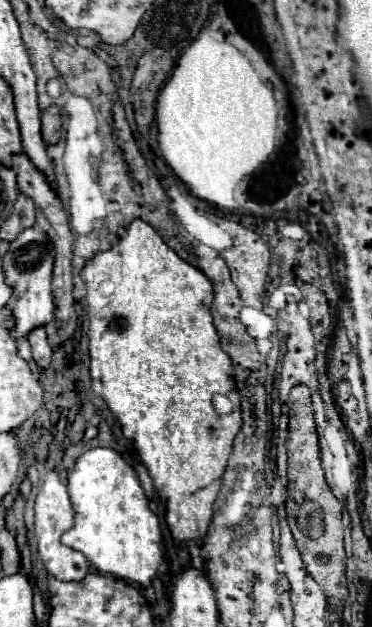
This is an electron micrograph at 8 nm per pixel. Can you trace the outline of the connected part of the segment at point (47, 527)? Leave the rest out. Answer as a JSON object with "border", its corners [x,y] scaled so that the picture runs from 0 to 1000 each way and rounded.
{"border":[[[132,751],[94,799],[94,863],[121,907],[159,927],[218,927],[239,914],[239,898],[223,888],[223,882],[164,869],[164,853],[185,847],[196,837],[202,837],[202,815],[185,796],[180,774],[164,770],[148,751]]]}

